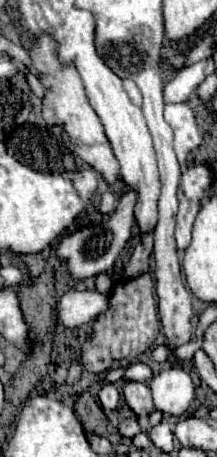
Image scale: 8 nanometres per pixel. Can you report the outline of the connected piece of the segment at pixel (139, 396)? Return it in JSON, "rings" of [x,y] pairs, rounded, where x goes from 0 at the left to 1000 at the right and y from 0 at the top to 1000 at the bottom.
{"rings":[[[631,834],[576,838],[567,864],[576,864],[585,886],[613,895],[613,904],[631,912],[677,912],[714,899],[696,864],[687,864],[687,847],[668,838],[631,838]]]}

